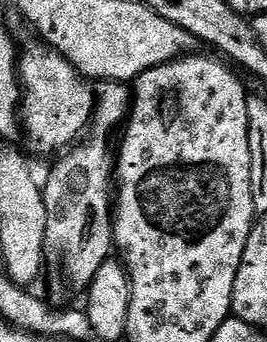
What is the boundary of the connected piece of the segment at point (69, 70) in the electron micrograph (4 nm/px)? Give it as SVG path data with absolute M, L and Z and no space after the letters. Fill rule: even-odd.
M39 45L30 47L25 54L23 51L18 58L22 83L22 130L26 138L28 134L38 153L55 155L81 141L92 120L94 90L57 50Z

